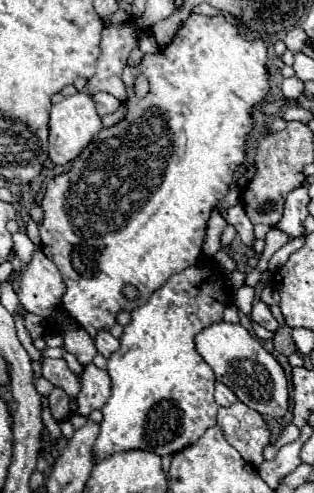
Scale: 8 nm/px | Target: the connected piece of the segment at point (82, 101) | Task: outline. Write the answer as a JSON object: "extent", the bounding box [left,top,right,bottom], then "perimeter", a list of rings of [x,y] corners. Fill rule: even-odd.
{"extent":[50,93,102,165],"perimeter":[[[74,93],[70,97],[66,97],[64,101],[60,101],[58,105],[52,105],[52,113],[50,113],[50,159],[56,165],[64,165],[72,159],[76,159],[82,149],[94,139],[94,135],[98,135],[98,131],[102,129],[102,119],[96,113],[94,101],[88,93]]]}

